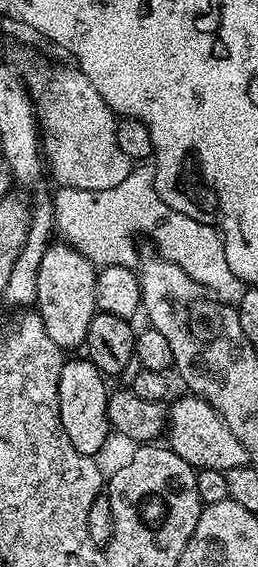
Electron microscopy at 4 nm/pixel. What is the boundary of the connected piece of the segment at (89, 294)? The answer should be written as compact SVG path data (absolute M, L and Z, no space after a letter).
M63 243L49 244L46 255L42 257L42 267L38 267L38 291L34 309L46 327L46 335L50 335L50 339L54 339L54 343L58 343L62 350L79 350L84 344L90 319L94 319L98 311L94 303L97 272L97 266L86 260L77 249Z

